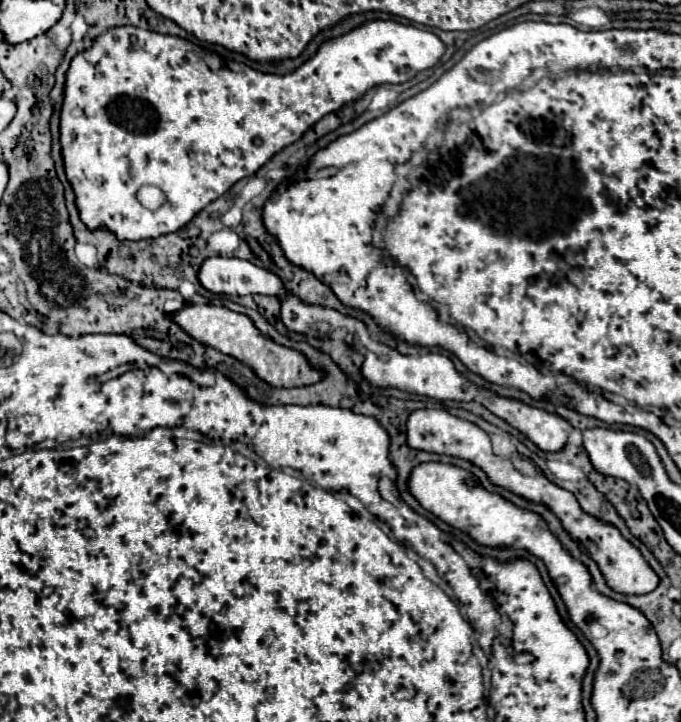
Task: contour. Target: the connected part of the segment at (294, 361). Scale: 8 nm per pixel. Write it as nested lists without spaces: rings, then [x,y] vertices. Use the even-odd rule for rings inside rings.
[[[189,304],[181,310],[177,310],[173,316],[173,322],[179,324],[191,338],[201,342],[203,346],[215,348],[227,356],[237,358],[239,362],[247,364],[257,378],[267,382],[273,388],[299,388],[299,386],[309,386],[321,380],[323,372],[311,368],[305,360],[303,354],[297,350],[285,348],[275,344],[273,340],[265,338],[249,320],[245,314],[231,312],[229,308],[223,306],[211,306],[211,304]]]

